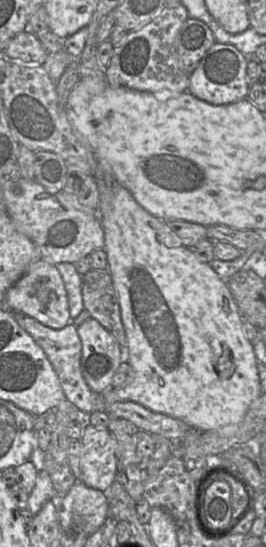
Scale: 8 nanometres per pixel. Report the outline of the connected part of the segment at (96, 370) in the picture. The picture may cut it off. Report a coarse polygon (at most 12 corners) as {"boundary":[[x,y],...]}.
{"boundary":[[91,317],[77,327],[81,374],[93,392],[111,387],[120,345]]}

